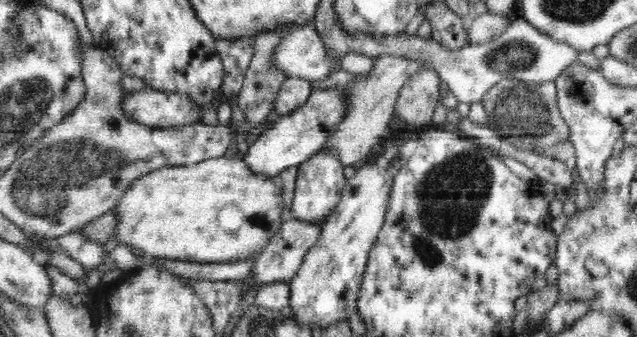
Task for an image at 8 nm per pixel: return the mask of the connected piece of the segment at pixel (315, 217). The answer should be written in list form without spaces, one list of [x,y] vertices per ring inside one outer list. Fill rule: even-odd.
[[[336,149],[317,150],[310,158],[297,166],[296,191],[292,204],[292,215],[301,222],[313,224],[326,224],[334,208],[338,206],[342,190],[346,186],[346,178],[342,172],[343,166]]]

